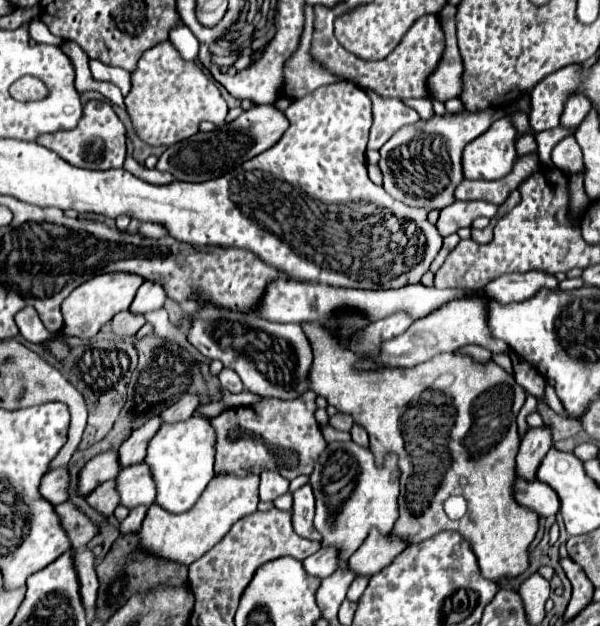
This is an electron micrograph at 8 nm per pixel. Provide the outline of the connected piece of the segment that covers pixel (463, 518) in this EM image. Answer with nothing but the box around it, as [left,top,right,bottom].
[301,322,538,584]

